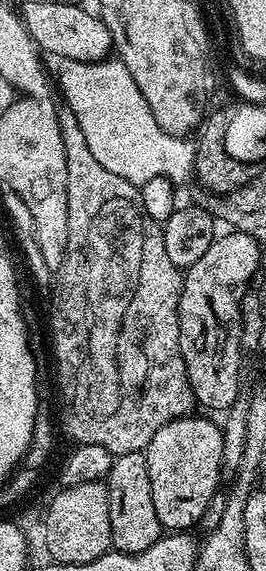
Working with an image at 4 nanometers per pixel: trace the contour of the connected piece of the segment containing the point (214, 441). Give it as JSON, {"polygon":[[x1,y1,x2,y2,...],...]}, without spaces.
{"polygon":[[193,417,176,418,163,424,143,451,151,476,155,516,159,516,162,527,169,532,185,532,190,529,188,526,196,527,211,504,213,494,219,490,217,481,221,478,225,438,211,419]]}

